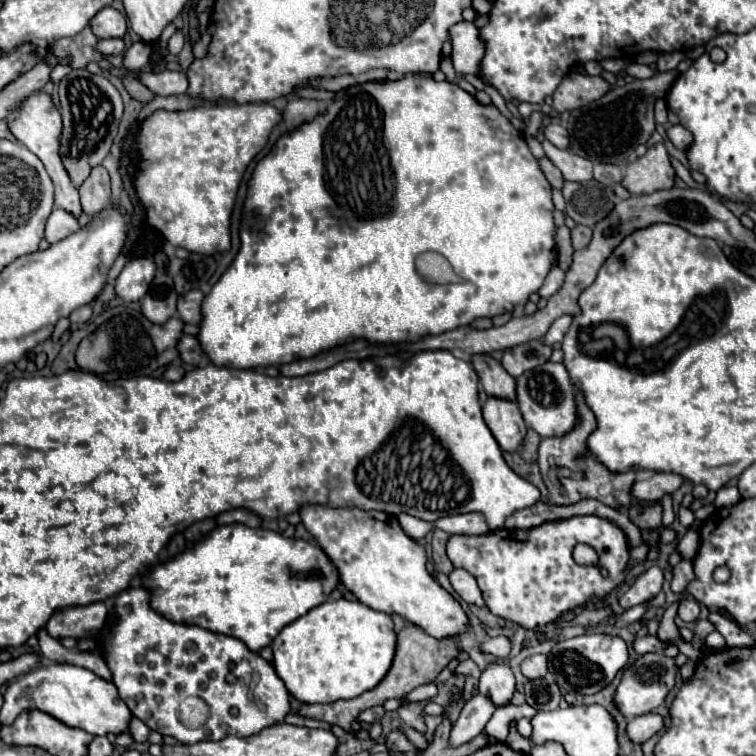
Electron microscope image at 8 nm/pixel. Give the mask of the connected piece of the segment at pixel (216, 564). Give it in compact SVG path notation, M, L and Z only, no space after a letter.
M241 523L213 529L193 549L177 555L165 565L153 567L149 579L145 579L145 587L151 591L151 607L157 613L177 623L201 625L203 629L237 637L251 651L259 651L271 645L271 641L285 625L293 623L297 617L303 617L309 609L325 603L337 585L337 567L317 543L287 539L281 533L261 527L251 529Z

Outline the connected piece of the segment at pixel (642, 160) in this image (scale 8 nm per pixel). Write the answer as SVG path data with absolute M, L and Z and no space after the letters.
M655 143L647 153L635 159L623 177L623 187L633 193L653 193L657 189L671 189L675 185L675 169L663 143Z

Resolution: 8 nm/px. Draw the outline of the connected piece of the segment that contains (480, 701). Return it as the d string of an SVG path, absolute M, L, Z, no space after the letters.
M483 695L471 697L465 703L459 719L451 727L449 747L453 747L453 749L461 747L461 745L469 743L471 739L475 739L479 733L483 733L493 711L495 711L495 707L493 707L489 697L483 697Z

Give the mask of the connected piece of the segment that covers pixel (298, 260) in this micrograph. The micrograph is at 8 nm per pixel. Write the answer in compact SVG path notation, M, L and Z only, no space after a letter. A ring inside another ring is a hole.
M401 77L401 79L397 79L397 81L369 81L369 83L353 85L353 87L345 89L345 91L341 91L341 93L337 95L337 99L327 107L325 113L319 113L313 121L301 123L297 129L293 129L291 133L281 135L281 137L277 139L273 153L269 151L269 153L255 165L255 169L253 169L253 173L251 173L251 179L249 179L249 185L247 185L247 199L245 199L245 201L249 201L249 207L253 207L253 209L247 207L247 211L251 211L251 215L255 215L259 221L251 225L249 215L243 217L241 231L239 231L239 235L241 235L241 249L239 249L237 257L233 259L231 267L229 267L229 269L221 275L221 279L213 285L213 289L211 289L211 293L205 297L203 309L201 309L201 311L203 311L203 321L201 321L201 331L199 331L197 339L201 341L203 351L211 357L211 363L215 363L215 365L219 365L219 367L255 369L255 367L267 367L267 365L285 365L285 363L295 361L295 357L297 357L297 359L311 359L311 357L319 355L321 351L327 353L327 351L331 351L331 349L335 349L335 347L339 347L339 345L345 345L345 343L357 341L357 339L365 339L365 341L369 341L369 343L387 343L387 345L413 343L413 341L421 341L421 337L427 337L427 335L433 335L433 333L443 333L445 329L457 329L457 327L461 327L461 325L469 325L469 323L473 323L473 321L479 319L479 317L493 319L493 317L503 315L503 313L507 313L507 311L515 311L517 305L525 305L525 303L529 301L529 295L531 295L531 293L537 293L537 291L541 289L541 285L543 285L545 277L549 275L553 263L557 263L557 253L555 253L555 249L557 249L557 243L555 243L557 227L555 227L555 221L553 221L553 211L555 211L555 207L553 207L553 199L551 199L551 185L549 185L549 181L545 179L545 175L543 175L543 171L541 171L541 167L539 167L539 161L533 157L533 153L531 153L531 149L529 149L525 137L521 135L521 131L517 131L517 129L511 125L511 121L509 121L493 103L491 103L491 105L483 105L483 103L479 103L471 93L467 93L465 89L461 89L459 85L449 83L449 81L435 81L433 77ZM277 165L279 165L279 169L281 169L281 173L283 173L283 177L285 177L285 181L287 181L287 185L289 185L289 199L285 201L285 205L289 205L289 207L283 207L283 211L279 211L279 213L285 213L285 215L289 213L289 217L285 217L285 219L277 219L277 209L281 209L281 205L279 205L279 207L271 207L271 203L269 203L269 201L281 201L281 197L285 197L285 181L281 181L281 173L277 173ZM425 251L441 253L441 255L451 263L453 271L459 275L459 283L437 285L437 283L425 281L425 279L417 273L417 269L415 269L415 259L417 259L417 255L421 255L421 253L425 253Z

